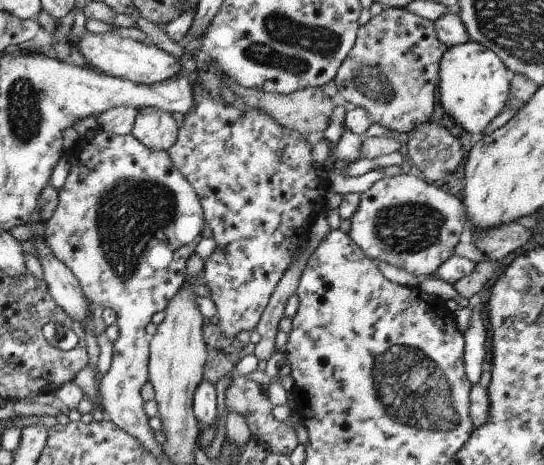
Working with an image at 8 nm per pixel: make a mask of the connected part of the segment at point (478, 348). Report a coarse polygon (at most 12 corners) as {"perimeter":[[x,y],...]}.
{"perimeter":[[479,308],[463,334],[464,371],[472,385],[485,369],[487,332]]}

